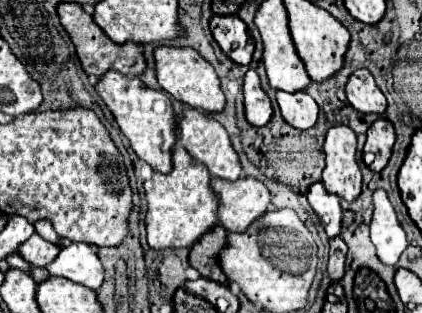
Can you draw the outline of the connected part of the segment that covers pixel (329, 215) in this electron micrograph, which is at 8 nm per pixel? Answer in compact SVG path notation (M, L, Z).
M316 182L310 186L308 200L310 200L314 212L318 214L318 218L322 220L322 226L324 226L328 238L336 238L340 234L340 228L342 228L340 198L334 194L328 194L324 184Z

